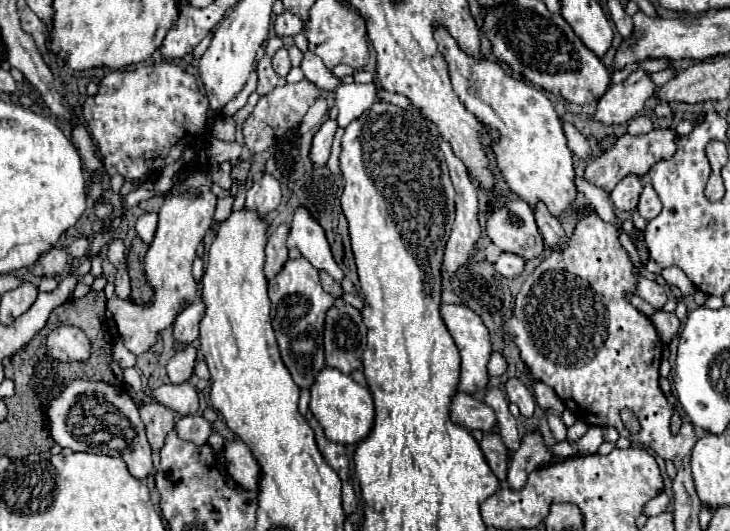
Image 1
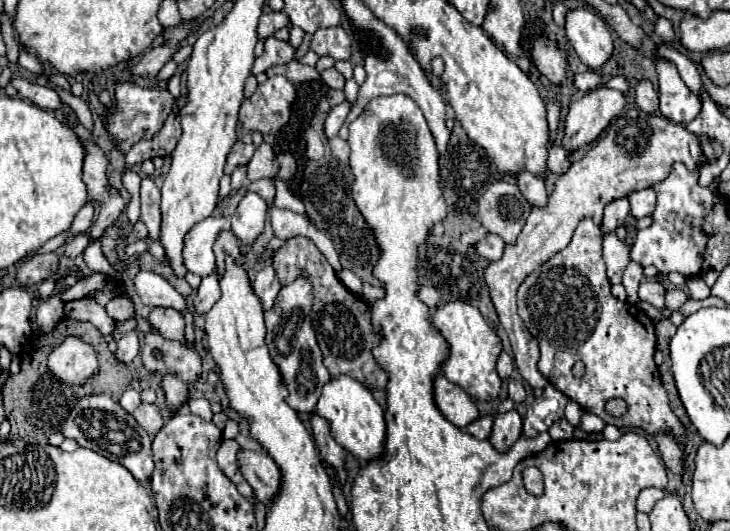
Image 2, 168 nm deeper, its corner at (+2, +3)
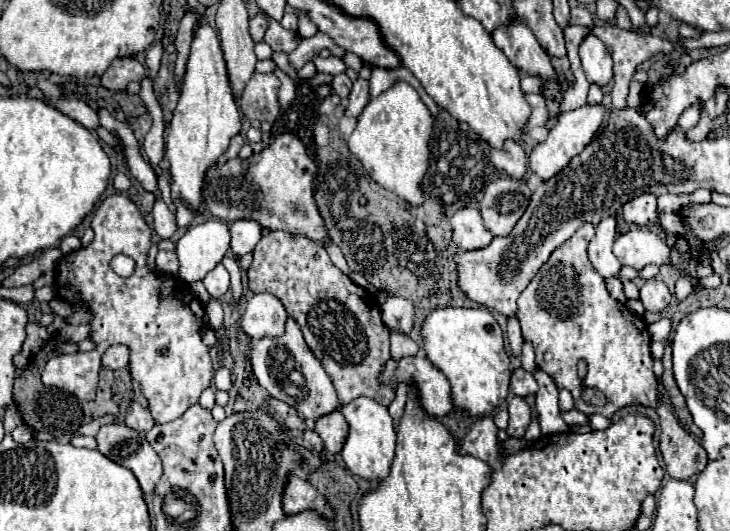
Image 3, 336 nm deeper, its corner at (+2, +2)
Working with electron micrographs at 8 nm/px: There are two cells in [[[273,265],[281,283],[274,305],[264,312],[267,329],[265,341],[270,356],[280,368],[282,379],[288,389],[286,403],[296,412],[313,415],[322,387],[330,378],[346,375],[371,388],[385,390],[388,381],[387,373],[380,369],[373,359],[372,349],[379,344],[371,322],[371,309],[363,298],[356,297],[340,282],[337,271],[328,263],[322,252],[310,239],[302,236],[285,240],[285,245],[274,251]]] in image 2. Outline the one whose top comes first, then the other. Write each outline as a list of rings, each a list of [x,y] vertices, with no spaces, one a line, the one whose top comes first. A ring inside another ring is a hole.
[[[298,236],[285,240],[285,245],[274,251],[272,256],[281,286],[290,284],[301,274],[306,274],[312,282],[314,293],[312,327],[323,355],[324,366],[331,378],[346,375],[365,386],[384,391],[388,381],[387,373],[380,369],[371,353],[373,347],[381,340],[373,328],[369,304],[344,287],[337,277],[337,271],[332,268],[316,245],[306,237]]]
[[[306,274],[297,275],[290,284],[281,286],[274,305],[264,312],[267,329],[265,341],[270,356],[280,368],[282,379],[288,389],[286,403],[296,412],[313,415],[322,387],[331,378],[324,366],[323,355],[312,327],[314,293],[312,282]]]

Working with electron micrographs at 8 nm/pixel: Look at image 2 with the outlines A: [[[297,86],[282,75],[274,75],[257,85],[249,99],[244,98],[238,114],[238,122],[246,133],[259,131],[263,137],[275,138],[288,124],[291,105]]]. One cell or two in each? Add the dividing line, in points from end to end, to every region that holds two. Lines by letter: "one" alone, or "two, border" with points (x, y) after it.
A: one

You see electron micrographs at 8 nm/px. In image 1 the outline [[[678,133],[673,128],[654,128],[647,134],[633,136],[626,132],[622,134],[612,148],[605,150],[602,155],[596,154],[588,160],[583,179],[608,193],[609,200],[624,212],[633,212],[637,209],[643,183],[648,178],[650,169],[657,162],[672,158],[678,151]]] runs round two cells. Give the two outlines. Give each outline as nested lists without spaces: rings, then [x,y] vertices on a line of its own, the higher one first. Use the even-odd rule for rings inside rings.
[[[671,127],[654,128],[647,134],[638,134],[636,136],[626,132],[616,139],[612,148],[605,150],[602,155],[596,154],[588,160],[583,179],[594,186],[598,186],[610,195],[610,192],[614,190],[618,183],[627,176],[639,176],[646,179],[650,169],[657,162],[672,158],[678,151],[677,139],[678,133]]]
[[[627,176],[610,192],[609,200],[618,210],[633,212],[637,209],[644,180],[645,178],[639,176]]]

